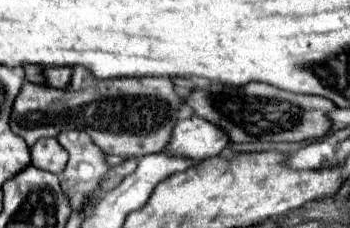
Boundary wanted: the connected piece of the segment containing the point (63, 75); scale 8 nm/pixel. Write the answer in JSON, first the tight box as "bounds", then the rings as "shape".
{"bounds":[42,67,72,87],"shape":[[[46,67],[42,71],[46,85],[50,87],[66,87],[66,83],[70,81],[72,69],[70,67]]]}

